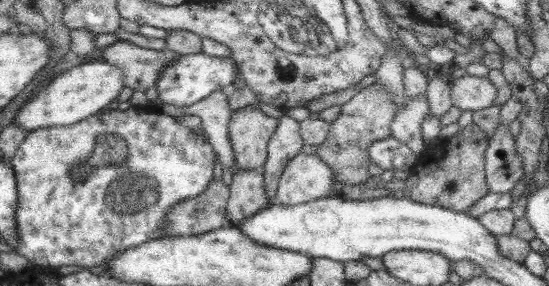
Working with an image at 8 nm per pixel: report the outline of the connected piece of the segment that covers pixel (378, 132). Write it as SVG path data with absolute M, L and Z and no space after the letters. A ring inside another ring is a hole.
M373 80L363 84L363 88L350 101L341 106L338 117L330 123L328 138L318 146L317 157L331 167L334 181L345 185L365 183L371 178L368 167L368 147L374 141L381 141L392 135L390 126L395 116L395 103L391 101L391 93L383 89Z

